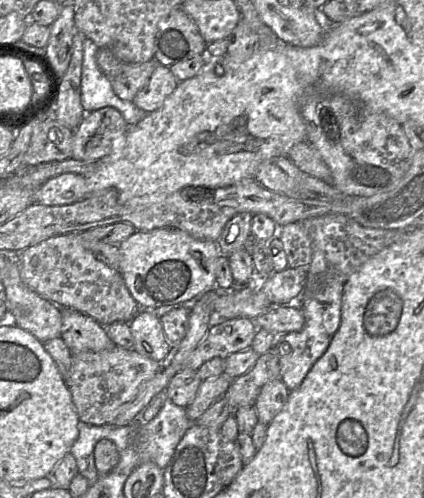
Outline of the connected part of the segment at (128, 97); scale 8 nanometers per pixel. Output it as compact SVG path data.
M155 59L139 64L125 63L122 72L110 79L113 91L120 99L132 102L136 94L148 83L157 64Z

